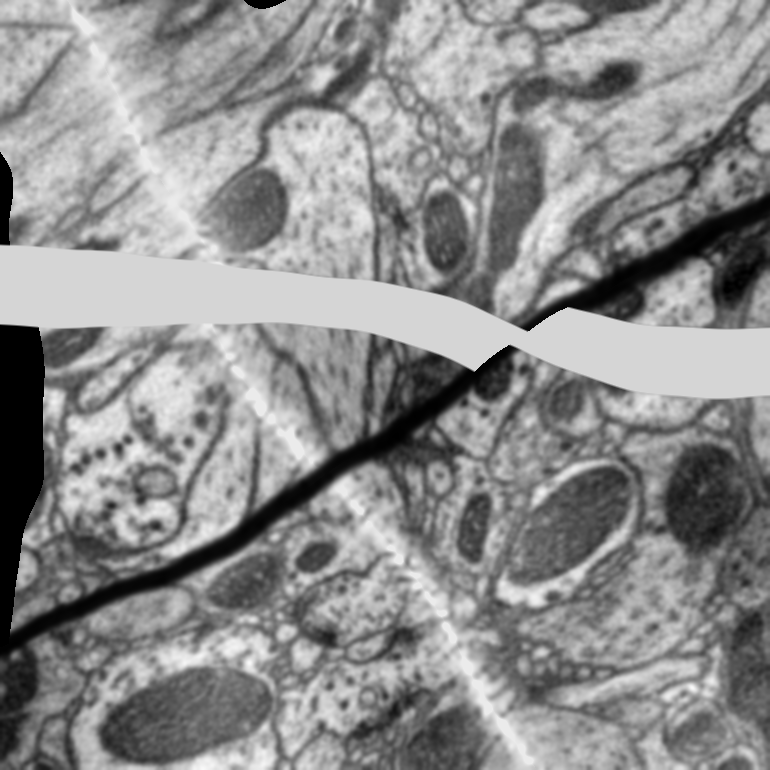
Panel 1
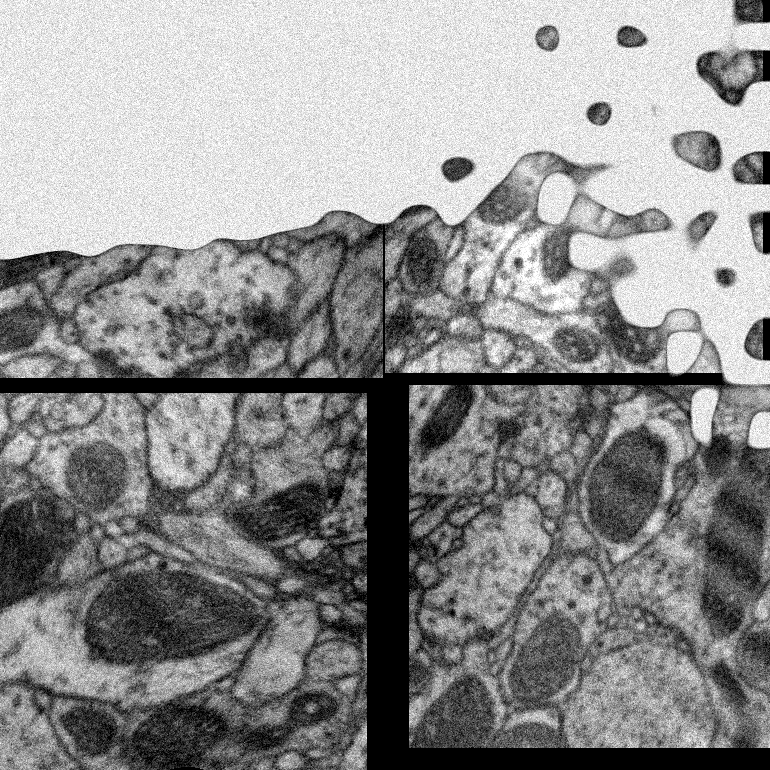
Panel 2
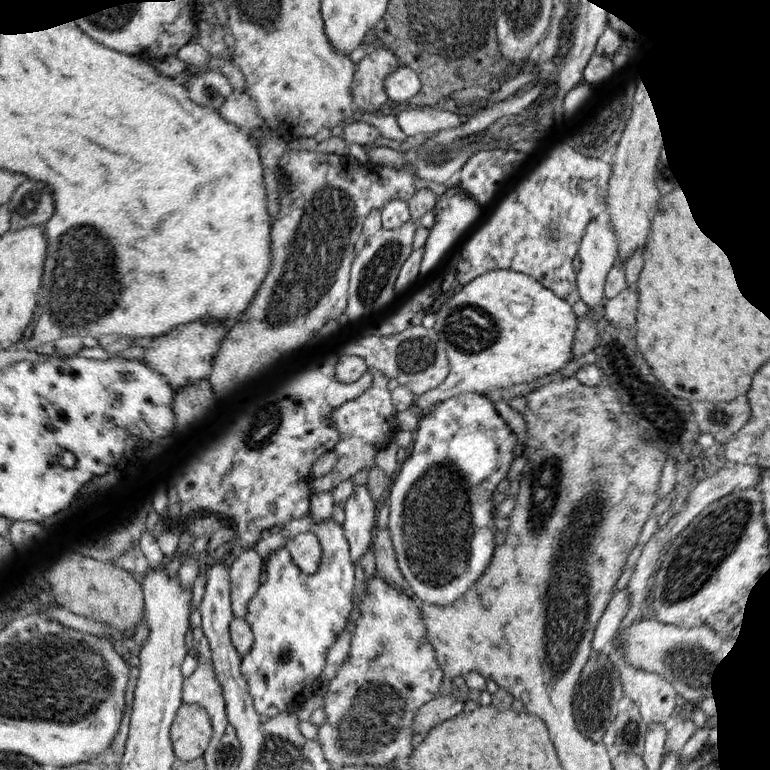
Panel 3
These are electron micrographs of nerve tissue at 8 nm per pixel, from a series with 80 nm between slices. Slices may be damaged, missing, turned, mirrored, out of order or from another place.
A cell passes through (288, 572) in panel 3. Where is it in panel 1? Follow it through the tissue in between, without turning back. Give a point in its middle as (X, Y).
(353, 697)

